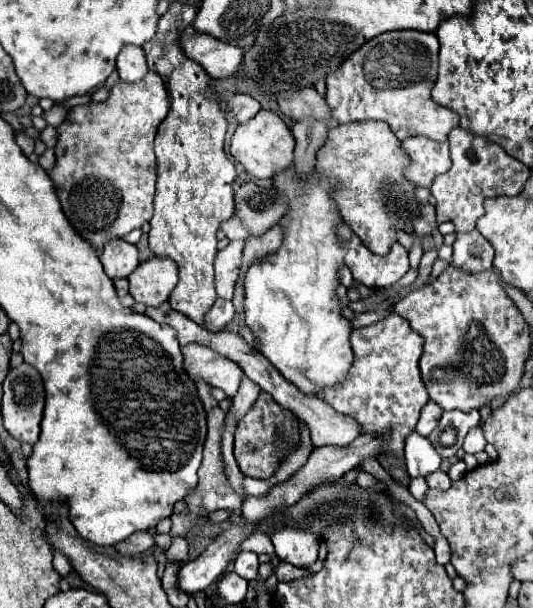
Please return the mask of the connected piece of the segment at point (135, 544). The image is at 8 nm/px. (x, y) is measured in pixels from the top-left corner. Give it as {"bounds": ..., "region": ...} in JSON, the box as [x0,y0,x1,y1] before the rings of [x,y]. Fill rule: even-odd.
{"bounds":[114,532,154,556],"region":[[[136,532],[134,536],[130,536],[130,540],[118,542],[114,548],[122,556],[136,556],[146,552],[150,546],[154,546],[154,536],[150,532]]]}

